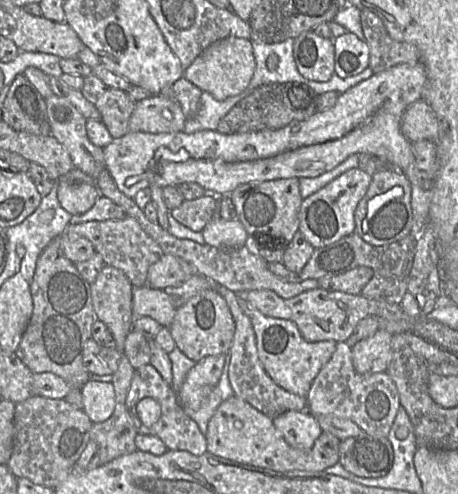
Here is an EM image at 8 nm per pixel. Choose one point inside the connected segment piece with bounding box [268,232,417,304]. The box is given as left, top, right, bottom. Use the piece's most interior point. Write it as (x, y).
(391, 264)

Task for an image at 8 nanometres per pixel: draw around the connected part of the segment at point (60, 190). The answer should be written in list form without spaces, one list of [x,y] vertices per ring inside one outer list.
[[[66,175],[55,182],[57,184],[58,201],[61,207],[71,215],[86,213],[100,196],[95,183],[69,180]]]

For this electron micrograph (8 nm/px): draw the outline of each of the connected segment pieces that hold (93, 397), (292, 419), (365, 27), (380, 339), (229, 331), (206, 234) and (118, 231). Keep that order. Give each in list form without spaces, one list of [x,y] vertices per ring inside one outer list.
[[[89,381],[81,391],[83,411],[93,424],[104,422],[113,415],[116,399],[112,383]]]
[[[289,411],[273,419],[284,440],[299,450],[310,450],[322,434],[322,429],[309,411]]]
[[[362,9],[360,21],[364,38],[369,45],[369,65],[374,73],[385,71],[402,63],[421,62],[418,48],[410,43],[394,40],[388,33],[378,15],[368,9]]]
[[[379,328],[371,337],[360,340],[351,349],[355,371],[362,375],[386,372],[391,360],[392,335]]]
[[[204,290],[176,310],[168,329],[176,348],[190,360],[199,363],[207,357],[229,352],[235,334],[235,322],[225,299],[215,290]]]
[[[214,217],[203,229],[202,235],[205,244],[220,248],[241,248],[245,245],[249,235],[239,220],[225,221]]]
[[[130,216],[120,220],[90,221],[70,224],[66,229],[68,236],[88,239],[100,254],[105,266],[121,270],[134,288],[147,284],[147,273],[154,263],[164,255],[161,247],[141,228],[138,221]]]

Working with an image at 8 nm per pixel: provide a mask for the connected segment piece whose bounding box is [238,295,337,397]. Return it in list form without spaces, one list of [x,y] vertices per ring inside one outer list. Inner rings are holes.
[[[238,295],[238,303],[251,320],[256,336],[258,355],[267,374],[287,392],[307,397],[313,381],[334,354],[337,342],[307,342],[292,321],[263,315],[241,295]]]

